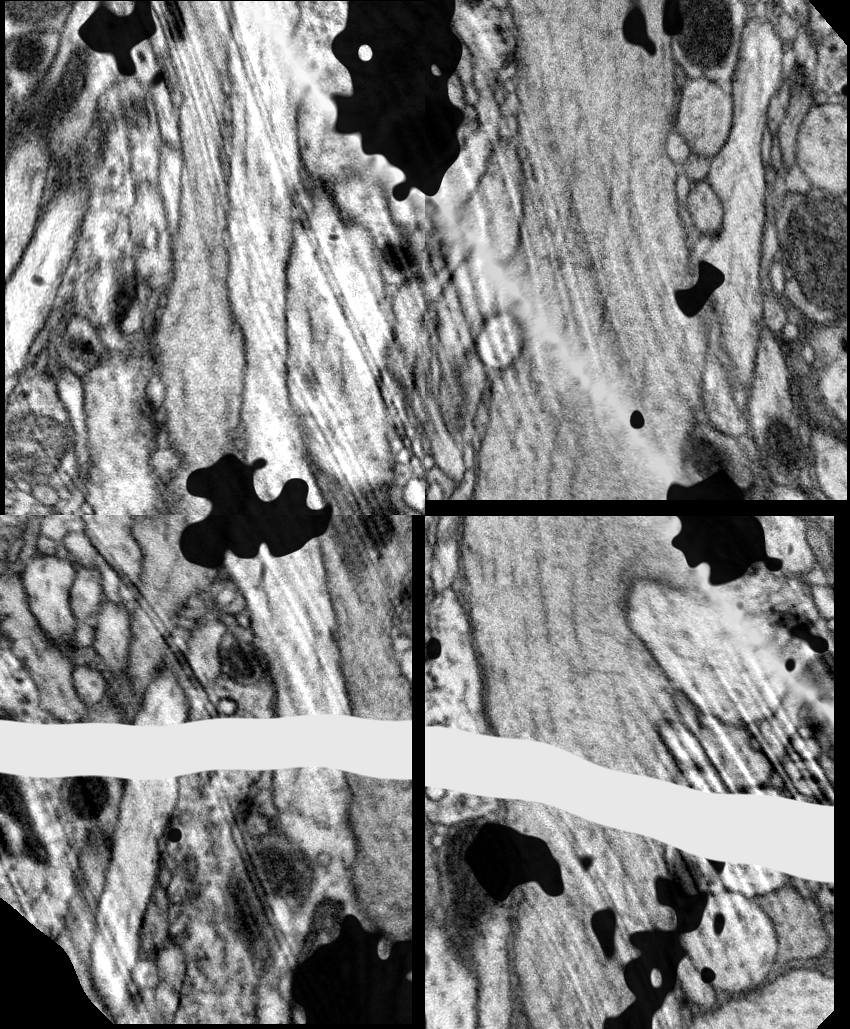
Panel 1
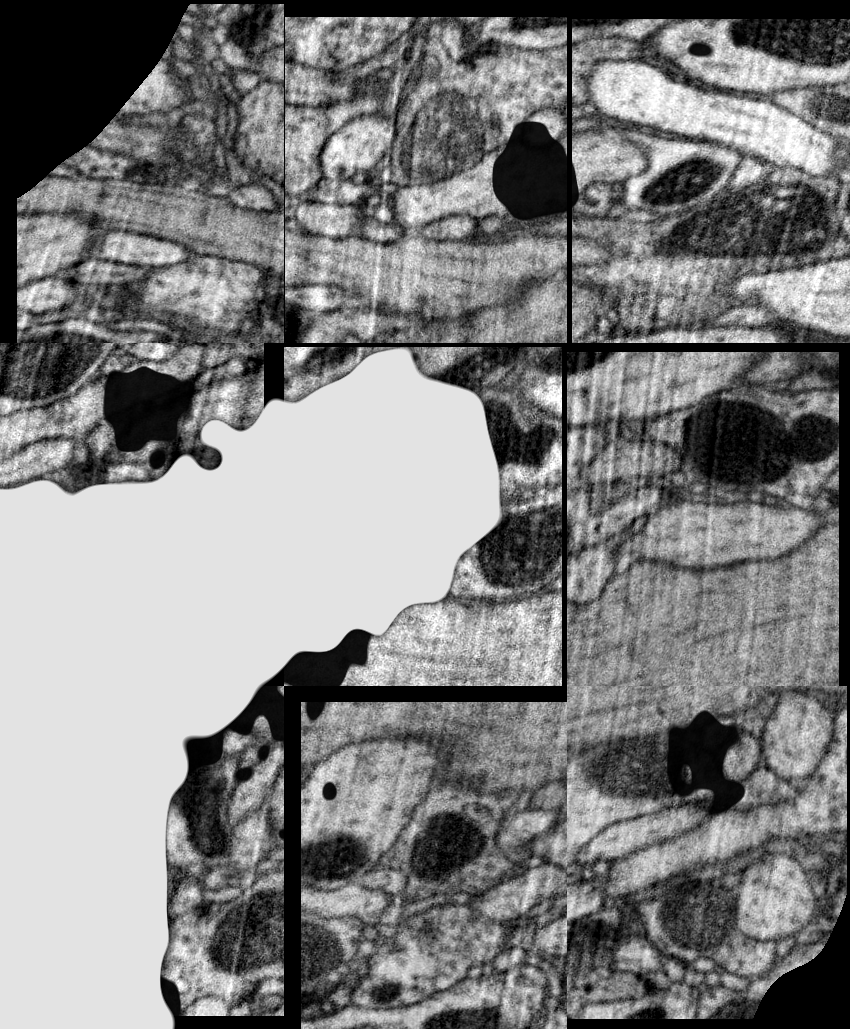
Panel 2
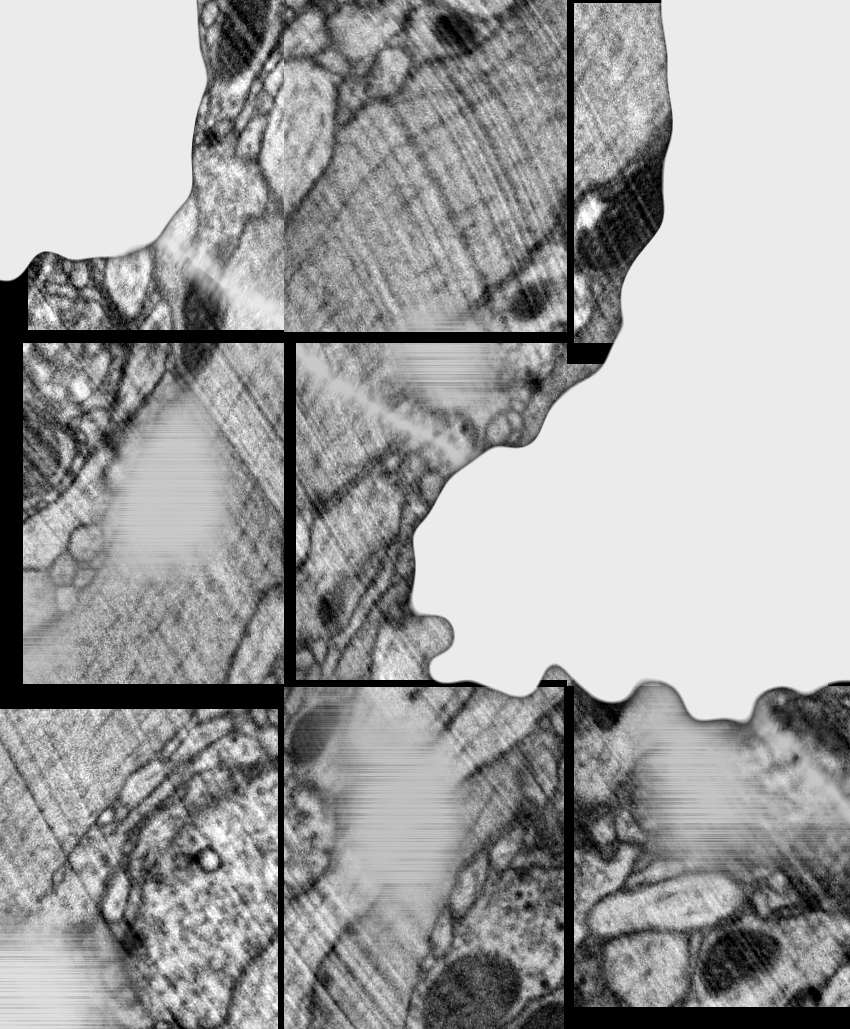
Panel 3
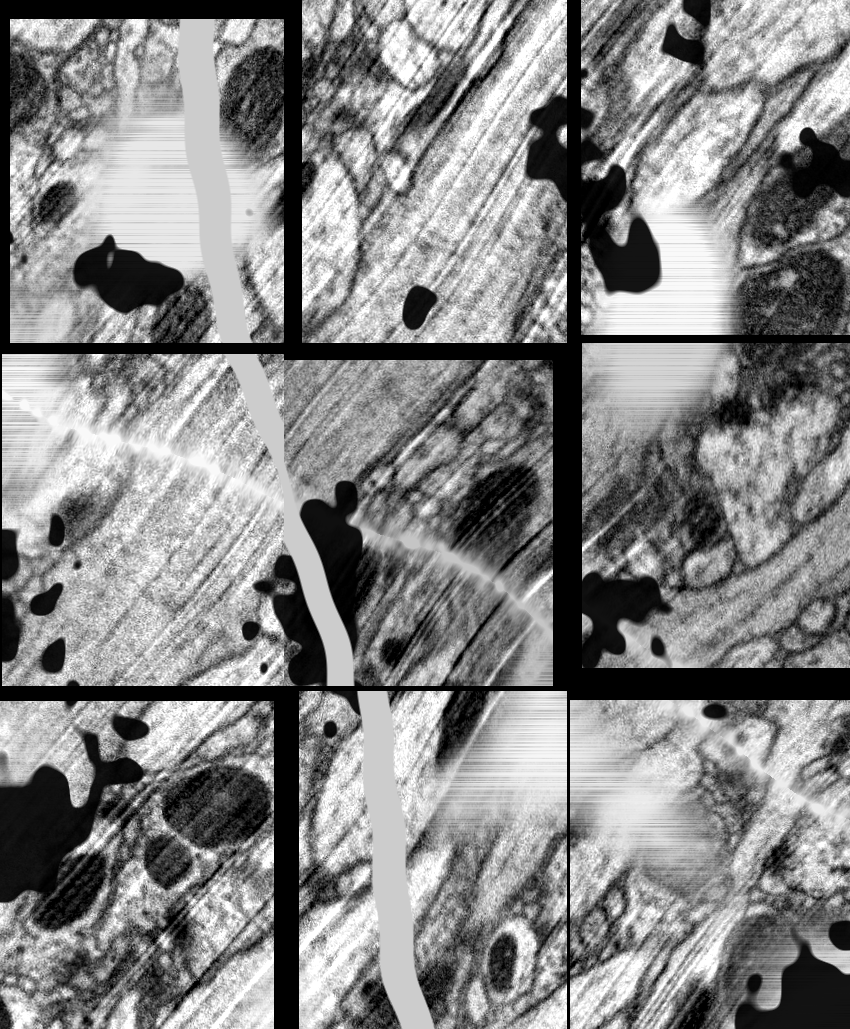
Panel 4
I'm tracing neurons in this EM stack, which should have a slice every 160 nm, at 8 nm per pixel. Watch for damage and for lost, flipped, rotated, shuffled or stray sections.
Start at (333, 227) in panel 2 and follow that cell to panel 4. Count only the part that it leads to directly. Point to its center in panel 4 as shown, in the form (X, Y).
(744, 662)

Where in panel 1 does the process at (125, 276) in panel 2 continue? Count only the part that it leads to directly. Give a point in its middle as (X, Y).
(153, 930)

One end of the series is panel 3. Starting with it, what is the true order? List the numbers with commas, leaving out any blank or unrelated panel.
3, 1, 4, 2

